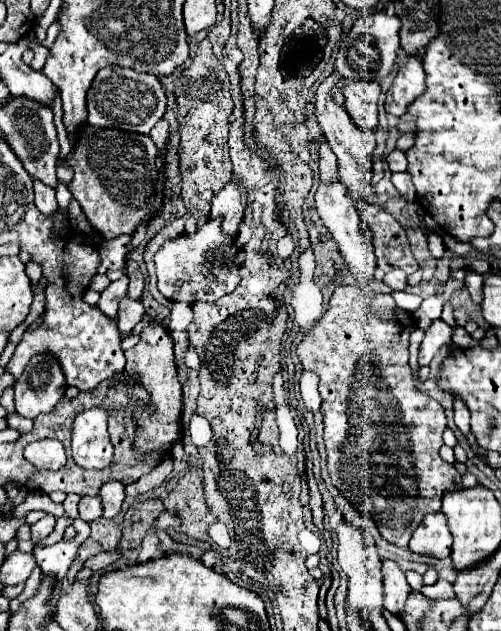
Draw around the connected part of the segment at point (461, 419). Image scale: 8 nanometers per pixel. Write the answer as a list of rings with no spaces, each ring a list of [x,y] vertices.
[[[454,394],[454,422],[462,430],[462,434],[470,432],[470,412],[462,400],[462,396]]]

